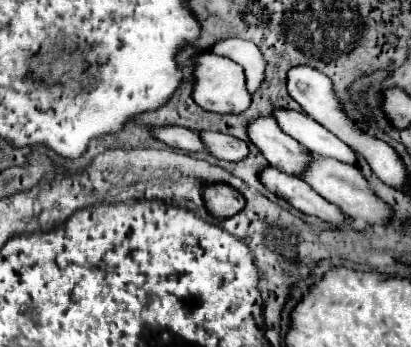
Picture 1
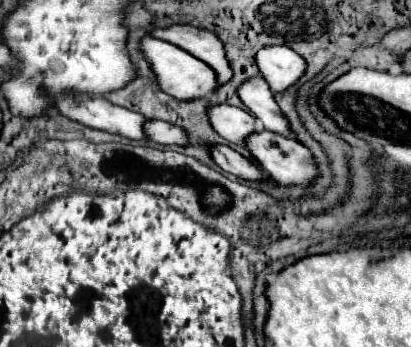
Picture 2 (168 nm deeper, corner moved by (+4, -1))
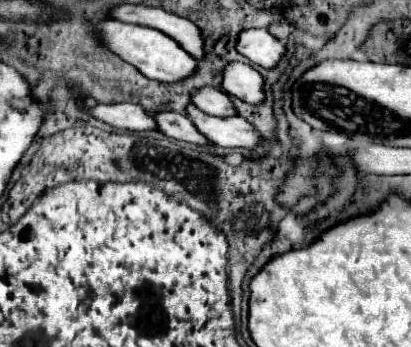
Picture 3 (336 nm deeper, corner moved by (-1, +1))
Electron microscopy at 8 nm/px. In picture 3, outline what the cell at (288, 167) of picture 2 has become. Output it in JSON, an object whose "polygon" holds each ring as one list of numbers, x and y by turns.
{"polygon":[[193,103,187,107,187,117,191,117,195,127,219,147,255,149,257,145,263,143,263,137,259,135,259,131,243,117,227,117,227,119,211,117,199,111]]}

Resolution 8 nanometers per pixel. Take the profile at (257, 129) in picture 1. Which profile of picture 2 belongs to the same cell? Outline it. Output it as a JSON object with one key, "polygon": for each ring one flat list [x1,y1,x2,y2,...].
{"polygon":[[218,105,210,107,210,125,216,129,218,135,222,135,226,141,242,145,246,137,256,129,256,119,244,109,232,107,232,105]]}

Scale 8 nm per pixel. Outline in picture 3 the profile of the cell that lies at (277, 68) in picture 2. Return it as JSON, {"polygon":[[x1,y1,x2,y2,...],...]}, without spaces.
{"polygon":[[249,29,239,35,239,53,263,69,275,69,285,55,285,45,267,29]]}

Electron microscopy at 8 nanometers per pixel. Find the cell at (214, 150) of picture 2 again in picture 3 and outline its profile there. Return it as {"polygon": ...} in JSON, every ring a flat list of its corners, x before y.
{"polygon":[[153,113,153,117,159,121,161,133,165,133,171,139,179,139,179,141,193,143,199,147,213,145,203,133,197,131,197,127,191,123,191,119,181,113]]}

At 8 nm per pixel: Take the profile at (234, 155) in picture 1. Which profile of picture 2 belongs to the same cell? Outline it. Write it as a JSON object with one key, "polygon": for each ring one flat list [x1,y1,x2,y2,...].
{"polygon":[[146,121,146,135,150,135,150,141,162,143,162,145,188,145,188,137,180,127,172,127,166,121]]}

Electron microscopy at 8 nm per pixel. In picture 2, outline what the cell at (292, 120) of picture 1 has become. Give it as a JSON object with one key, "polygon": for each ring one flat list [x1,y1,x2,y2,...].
{"polygon":[[254,75,238,85,238,97,248,107,248,111,254,113,256,119,262,121,262,125,270,131,276,131,280,135,292,137,288,129,288,121,282,115,280,107,274,101,274,95,268,87,268,83,262,79,262,75]]}

